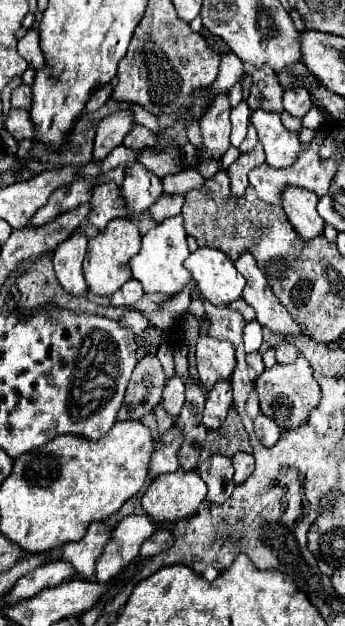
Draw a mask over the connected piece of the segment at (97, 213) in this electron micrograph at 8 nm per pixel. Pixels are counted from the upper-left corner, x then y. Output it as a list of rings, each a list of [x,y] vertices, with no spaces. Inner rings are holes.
[[[101,183],[99,187],[95,187],[91,191],[91,199],[87,201],[89,203],[89,215],[87,215],[87,221],[97,227],[99,231],[107,227],[107,223],[111,219],[117,219],[117,217],[125,217],[125,213],[129,213],[123,205],[123,199],[121,199],[121,191],[115,183]]]

